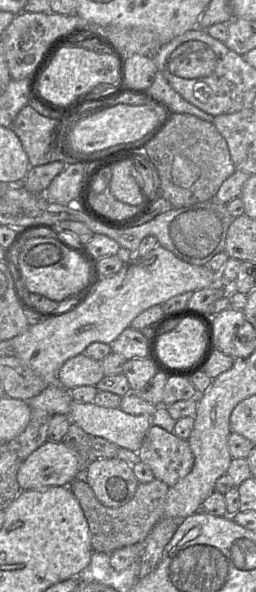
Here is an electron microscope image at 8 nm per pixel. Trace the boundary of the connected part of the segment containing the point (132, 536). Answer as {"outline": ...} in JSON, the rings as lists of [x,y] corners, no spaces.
{"outline":[[[80,476],[68,487],[78,499],[90,530],[90,541],[93,551],[111,554],[117,549],[144,542],[153,527],[163,517],[169,486],[161,480],[154,479],[149,483],[139,483],[129,502],[120,507],[107,507],[94,494],[90,485]]]}

